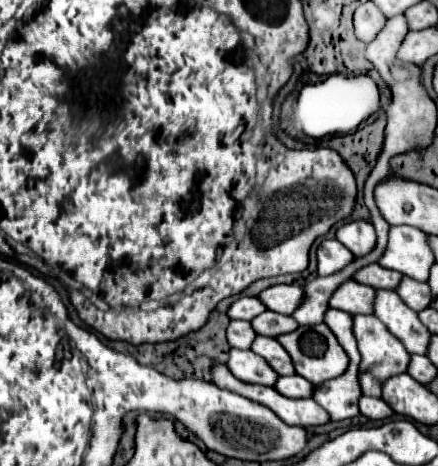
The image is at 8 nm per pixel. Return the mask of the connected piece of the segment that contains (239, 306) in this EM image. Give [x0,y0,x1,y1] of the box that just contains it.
[229,297,267,321]

